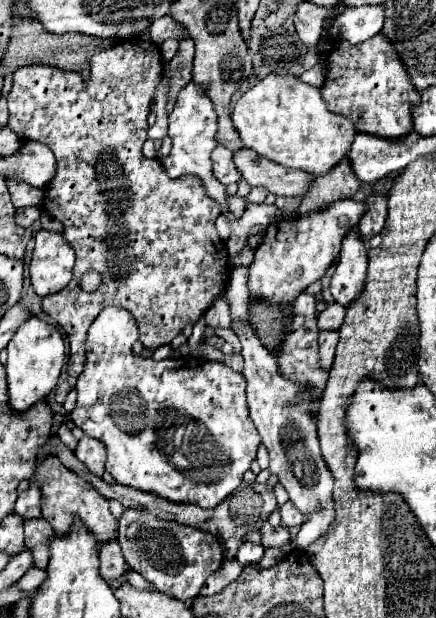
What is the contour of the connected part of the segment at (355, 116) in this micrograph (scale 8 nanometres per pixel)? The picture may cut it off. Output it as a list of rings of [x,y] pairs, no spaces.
[[[382,32],[360,44],[336,40],[326,64],[328,74],[326,84],[322,86],[322,98],[330,112],[348,116],[356,124],[358,132],[382,138],[402,138],[412,130],[410,104],[420,100],[420,92],[408,84],[408,72],[404,72],[404,64],[400,64],[396,48],[392,48],[392,42]]]

